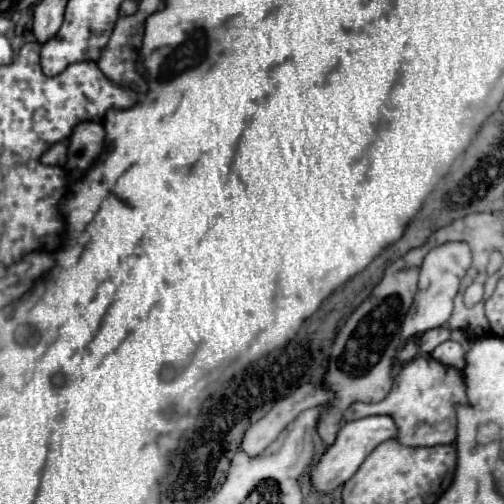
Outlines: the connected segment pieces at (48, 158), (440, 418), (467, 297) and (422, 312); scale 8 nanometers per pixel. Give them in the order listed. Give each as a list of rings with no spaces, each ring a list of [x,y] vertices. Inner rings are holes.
[[[58,142],[54,144],[52,148],[48,148],[44,154],[42,154],[42,162],[44,164],[52,164],[52,166],[64,166],[66,162],[66,142]]]
[[[414,358],[406,364],[394,378],[392,392],[376,404],[352,404],[344,418],[358,420],[374,414],[388,414],[396,420],[398,426],[398,440],[406,446],[438,446],[438,444],[452,444],[456,442],[456,404],[468,404],[466,398],[466,382],[464,374],[454,366],[444,366],[434,358]],[[448,420],[450,428],[440,432],[440,424]]]
[[[480,280],[472,282],[472,284],[466,288],[466,292],[464,292],[464,304],[466,304],[468,308],[474,306],[474,304],[478,304],[478,302],[482,300],[482,292],[484,292],[484,284],[482,284]]]
[[[448,242],[448,244],[442,244],[428,252],[428,256],[424,258],[422,270],[420,270],[420,284],[418,284],[414,304],[408,310],[404,324],[402,324],[402,336],[400,336],[402,344],[408,344],[416,336],[420,336],[432,328],[440,328],[448,322],[448,318],[452,314],[454,296],[458,294],[460,280],[464,278],[466,270],[470,268],[470,262],[472,262],[472,258],[470,258],[470,250],[468,250],[466,242]]]

